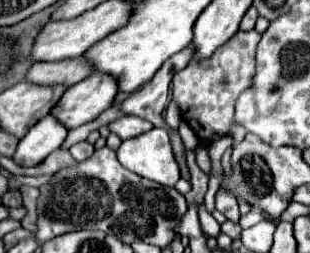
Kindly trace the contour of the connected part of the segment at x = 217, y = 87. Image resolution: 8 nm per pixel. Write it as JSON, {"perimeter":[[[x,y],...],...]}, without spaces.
{"perimeter":[[[256,30],[250,32],[236,32],[222,50],[216,50],[214,58],[210,62],[190,62],[184,70],[180,70],[172,80],[172,100],[178,104],[178,110],[182,114],[182,120],[194,130],[196,138],[204,142],[204,146],[210,146],[212,142],[232,136],[232,126],[236,124],[234,118],[234,106],[246,88],[250,88],[254,78],[254,52],[256,44],[260,42],[260,34]]]}

